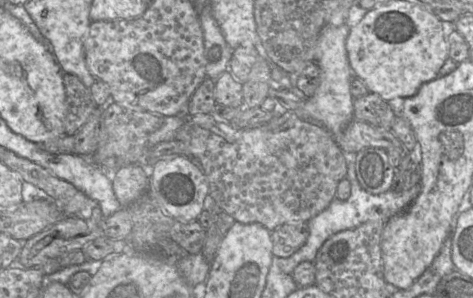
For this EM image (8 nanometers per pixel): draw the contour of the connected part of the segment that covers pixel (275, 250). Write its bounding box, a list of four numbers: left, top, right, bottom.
[271,223,308,258]

